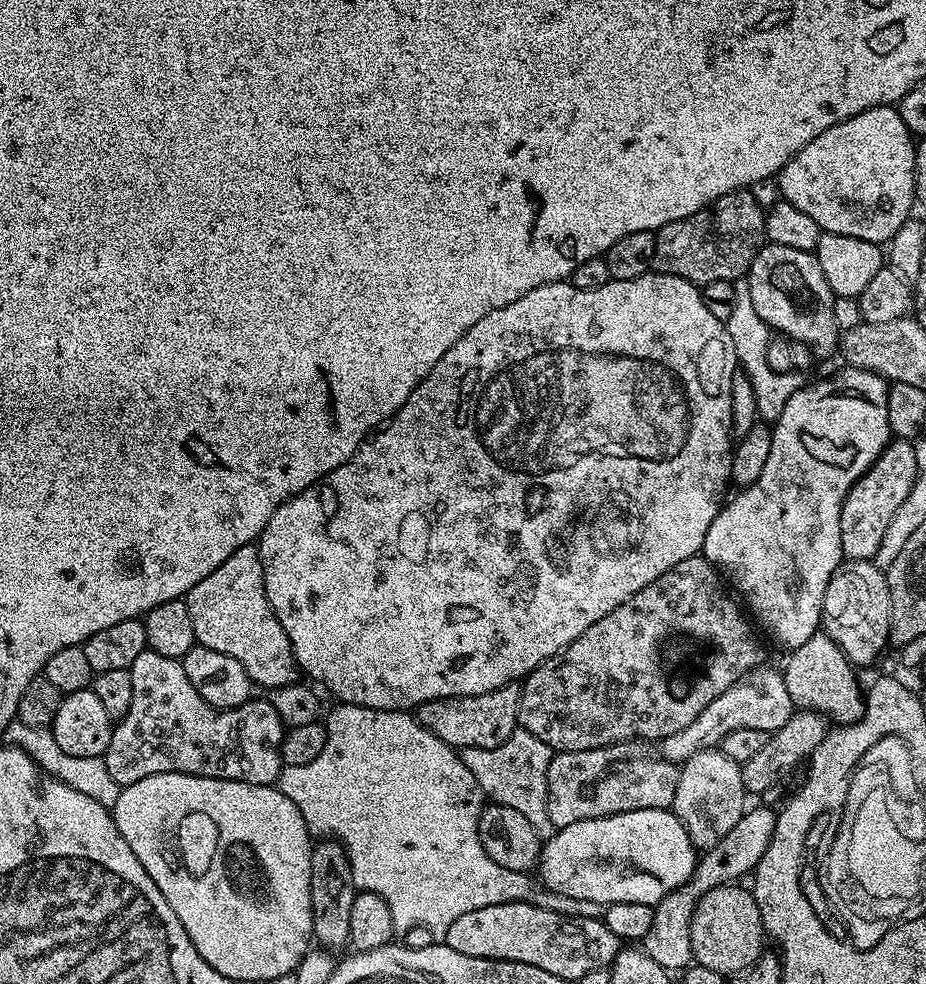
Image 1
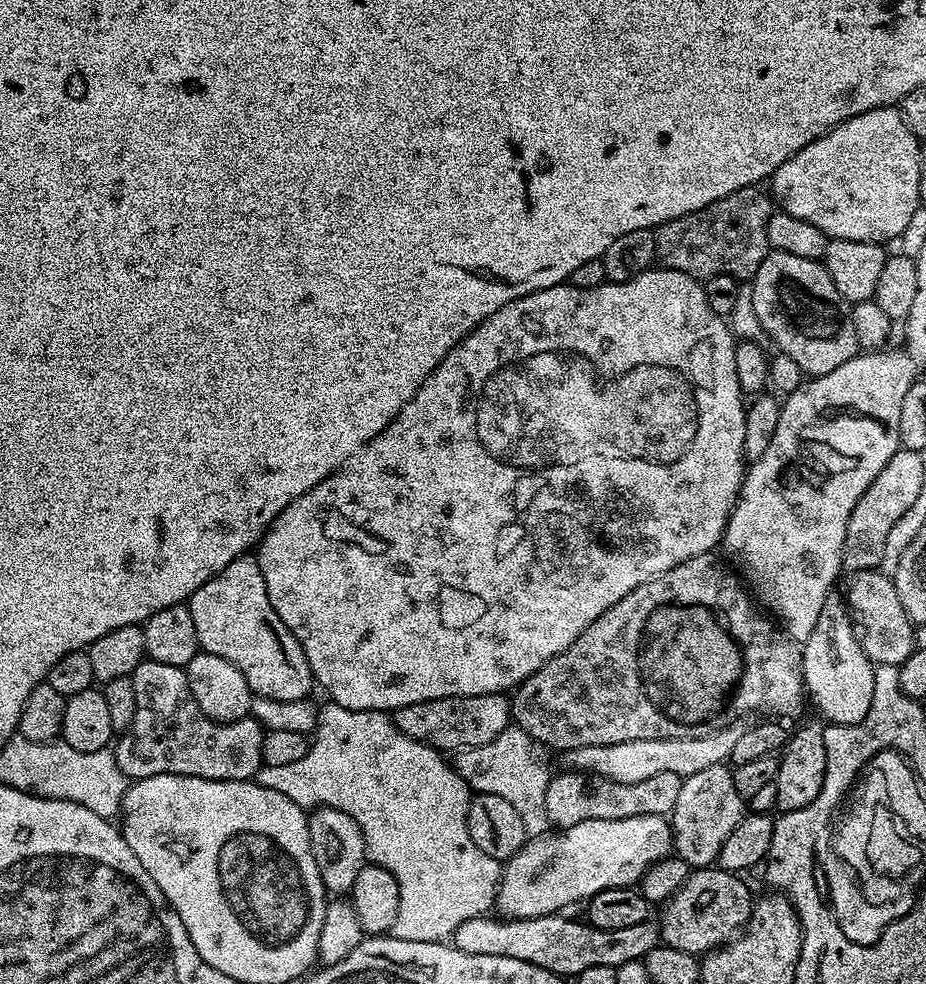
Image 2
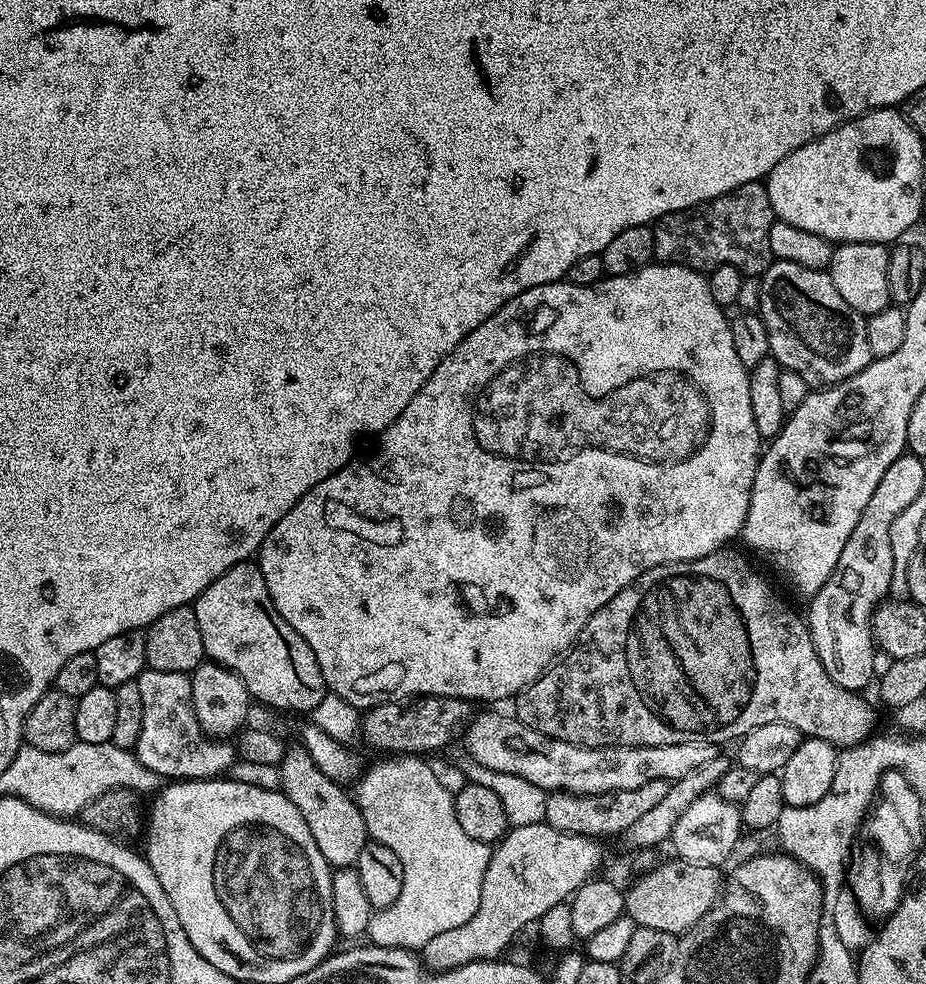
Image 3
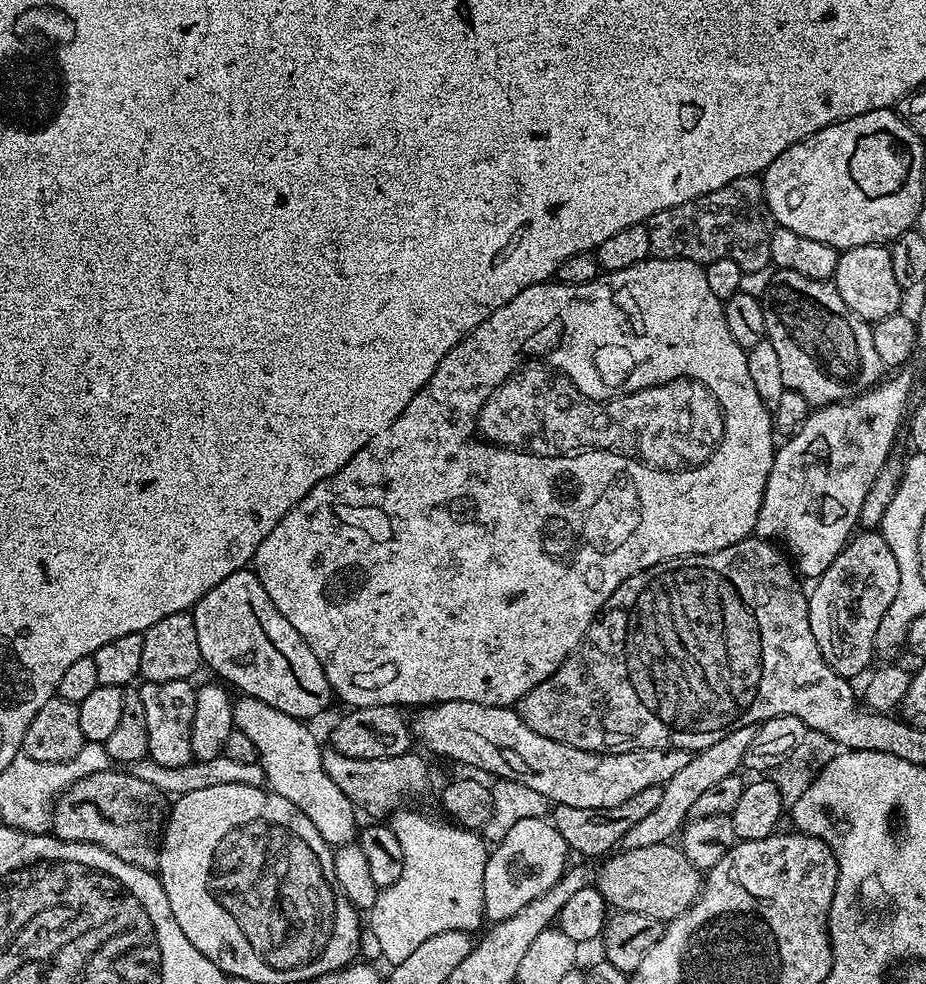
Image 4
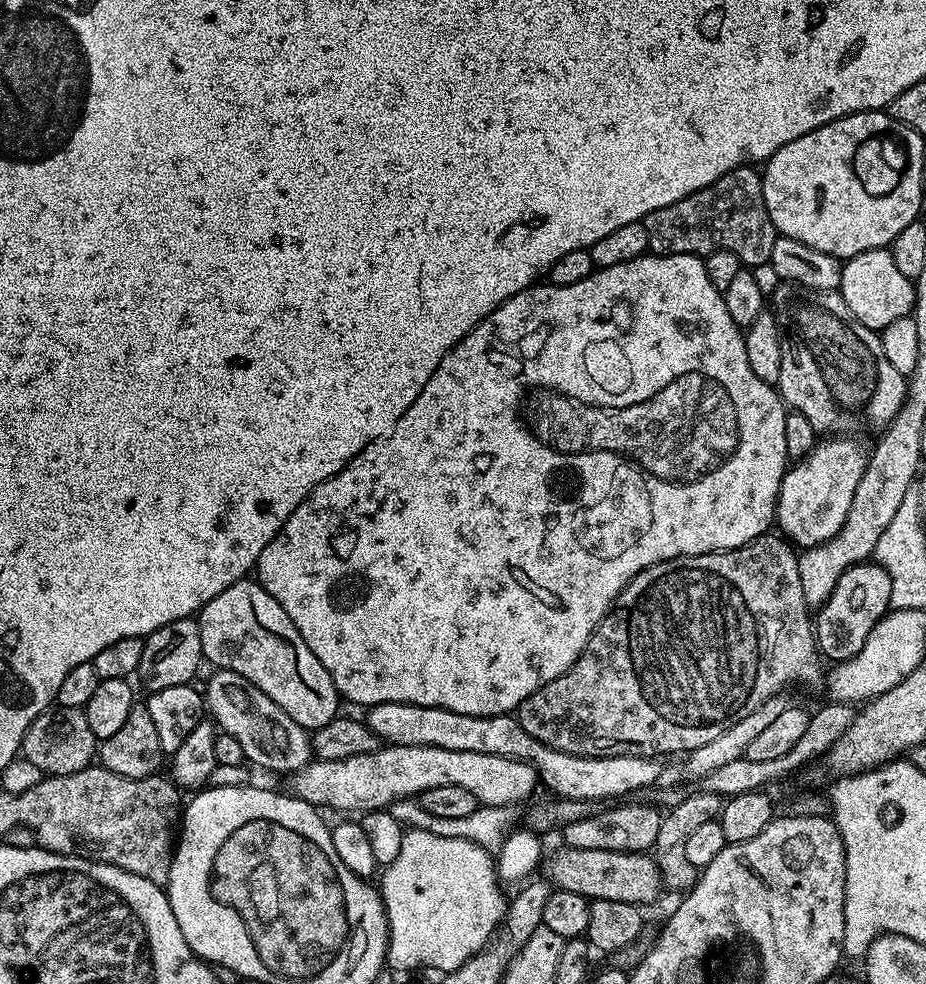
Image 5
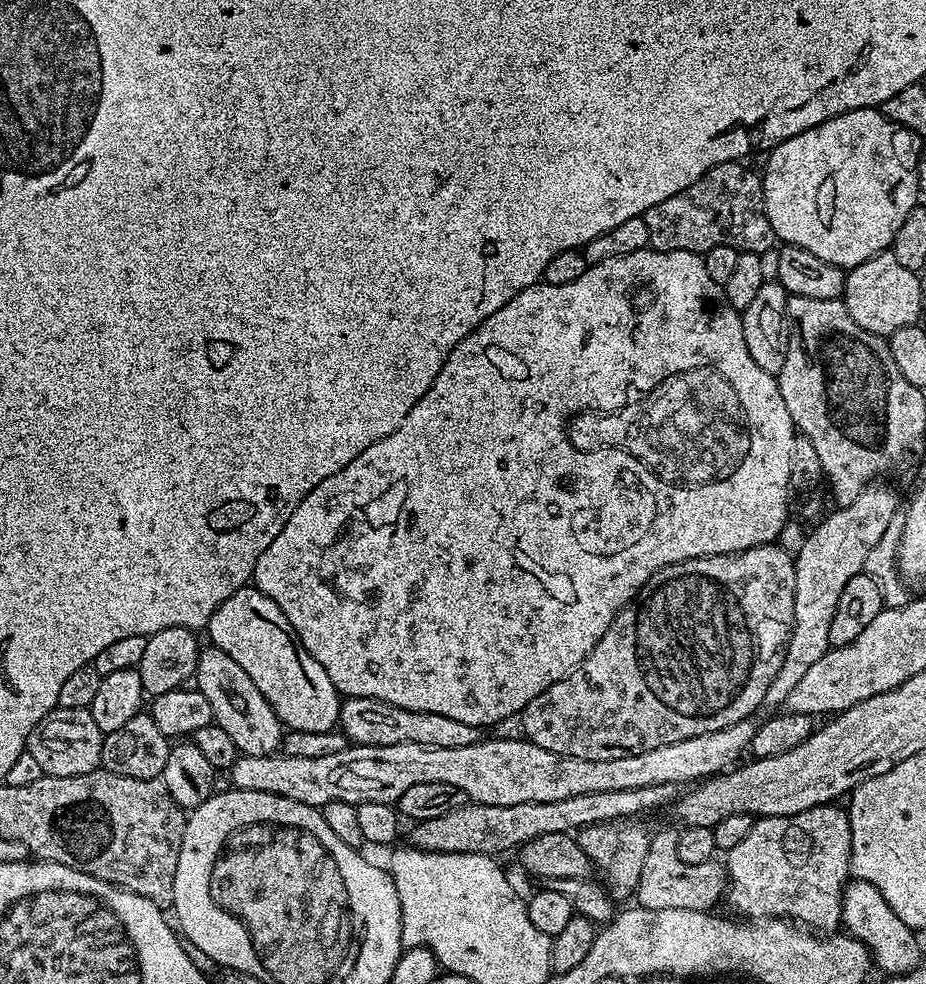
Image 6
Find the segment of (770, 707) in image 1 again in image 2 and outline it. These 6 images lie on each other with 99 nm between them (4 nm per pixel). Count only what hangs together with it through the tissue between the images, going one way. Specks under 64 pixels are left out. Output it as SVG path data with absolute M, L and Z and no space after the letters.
M737 722L702 738L638 738L638 742L569 748L563 753L563 767L577 772L590 772L594 776L605 776L623 784L646 782L646 778L654 778L654 774L678 774L685 777L699 774L710 766L724 764L731 757L744 730L745 725Z

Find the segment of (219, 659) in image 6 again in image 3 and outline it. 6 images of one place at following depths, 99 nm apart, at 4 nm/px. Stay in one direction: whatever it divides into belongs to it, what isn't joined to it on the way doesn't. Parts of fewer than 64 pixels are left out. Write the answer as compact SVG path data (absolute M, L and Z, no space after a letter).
M307 758L285 759L279 769L282 791L290 798L290 802L294 802L294 806L298 806L298 814L306 818L306 826L310 826L310 834L314 837L322 858L326 858L333 869L353 867L358 854L362 854L365 844L370 840L366 822L355 799L349 793L347 796L341 785L326 778L326 774L322 774L322 770L318 770L314 762Z

